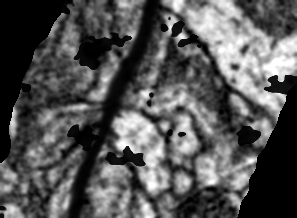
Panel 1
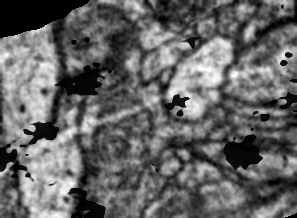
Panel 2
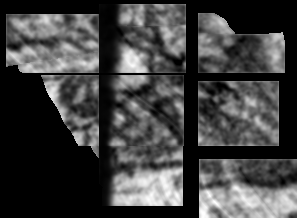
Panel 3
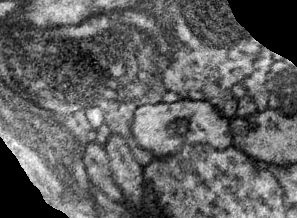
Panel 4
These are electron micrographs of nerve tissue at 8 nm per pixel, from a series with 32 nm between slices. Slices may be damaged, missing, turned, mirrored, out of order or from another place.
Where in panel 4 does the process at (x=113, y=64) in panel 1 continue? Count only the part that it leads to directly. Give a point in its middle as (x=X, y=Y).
(x=96, y=162)

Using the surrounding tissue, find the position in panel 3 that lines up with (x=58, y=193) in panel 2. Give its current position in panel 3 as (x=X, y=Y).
(x=269, y=194)

